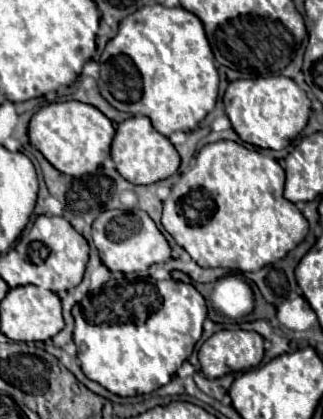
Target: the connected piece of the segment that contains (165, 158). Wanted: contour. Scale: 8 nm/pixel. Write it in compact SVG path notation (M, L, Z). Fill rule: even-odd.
M143 115L129 117L117 125L117 133L111 145L111 159L119 175L133 185L149 185L167 179L179 169L179 153L175 151L171 141L165 135L161 135Z

